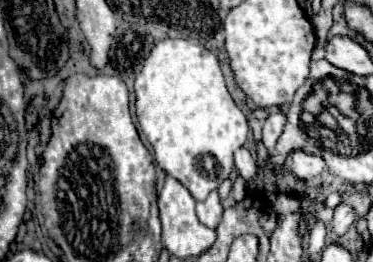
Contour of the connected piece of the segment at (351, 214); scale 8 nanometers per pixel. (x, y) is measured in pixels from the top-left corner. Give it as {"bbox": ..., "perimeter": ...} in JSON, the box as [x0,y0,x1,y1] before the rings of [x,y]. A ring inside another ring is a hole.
{"bbox":[333,204,355,236],"perimeter":[[[339,204],[335,208],[335,216],[333,216],[333,230],[335,230],[335,234],[337,236],[345,234],[353,222],[355,222],[355,210],[353,210],[353,206]]]}

